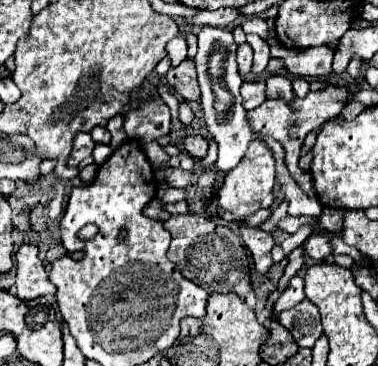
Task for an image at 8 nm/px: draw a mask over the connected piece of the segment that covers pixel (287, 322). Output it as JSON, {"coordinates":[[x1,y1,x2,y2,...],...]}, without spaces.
{"coordinates":[[307,298,303,302,295,304,291,310,279,312,279,324,285,326,293,334,293,340,301,348,313,348,315,340,323,334,319,310]]}

